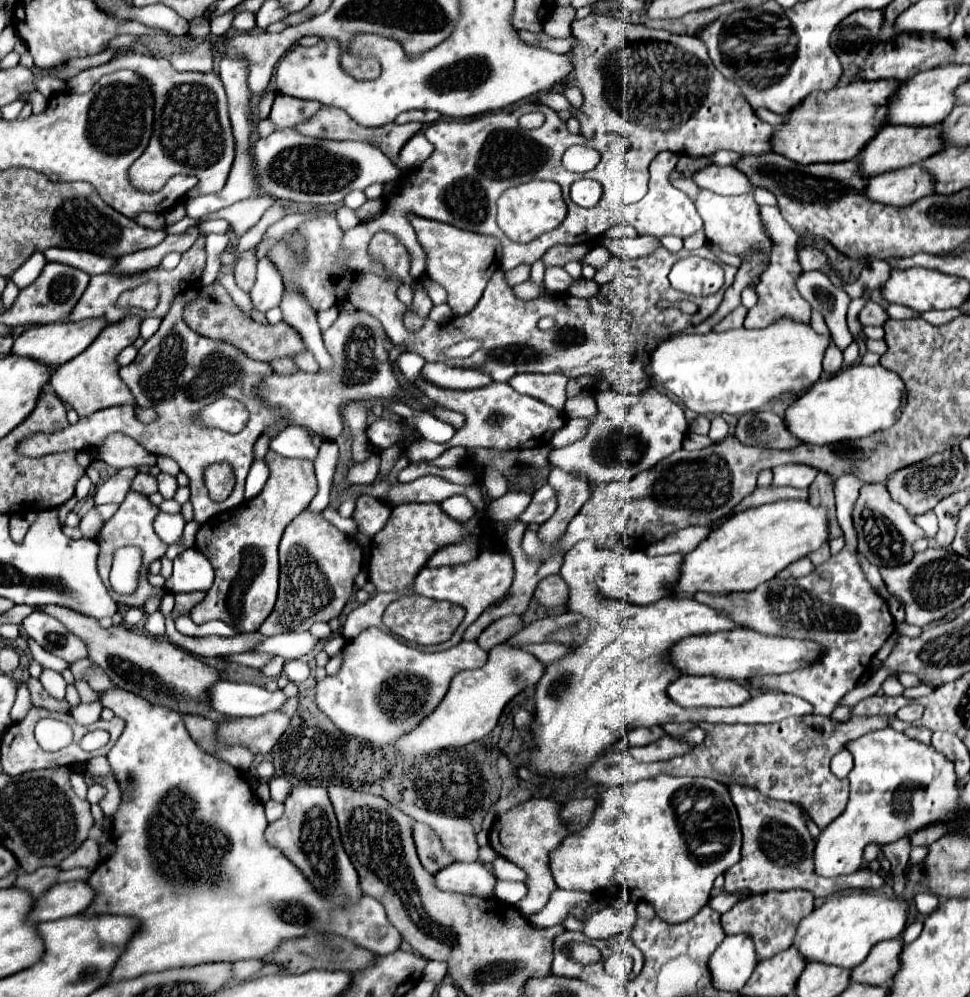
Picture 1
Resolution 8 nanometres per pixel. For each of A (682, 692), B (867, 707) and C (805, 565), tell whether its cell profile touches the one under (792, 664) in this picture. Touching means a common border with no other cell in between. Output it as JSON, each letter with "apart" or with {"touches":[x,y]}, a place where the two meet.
{"A":{"touches":[714,676]},"B":"apart","C":"apart"}

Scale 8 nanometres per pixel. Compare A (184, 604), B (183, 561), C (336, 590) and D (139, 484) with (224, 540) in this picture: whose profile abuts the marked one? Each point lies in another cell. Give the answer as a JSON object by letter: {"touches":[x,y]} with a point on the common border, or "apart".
{"A":{"touches":[198,602]},"B":{"touches":[211,566]},"C":{"touches":[278,568]},"D":"apart"}

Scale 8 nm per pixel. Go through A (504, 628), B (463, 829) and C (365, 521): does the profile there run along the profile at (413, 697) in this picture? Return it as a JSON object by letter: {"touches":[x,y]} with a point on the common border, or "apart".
{"A":{"touches":[480,646]},"B":"apart","C":"apart"}

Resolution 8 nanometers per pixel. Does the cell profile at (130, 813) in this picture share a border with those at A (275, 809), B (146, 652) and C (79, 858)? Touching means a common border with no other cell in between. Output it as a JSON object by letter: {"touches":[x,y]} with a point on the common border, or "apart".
{"A":{"touches":[264,814]},"B":{"touches":[149,700]},"C":{"touches":[96,866]}}

